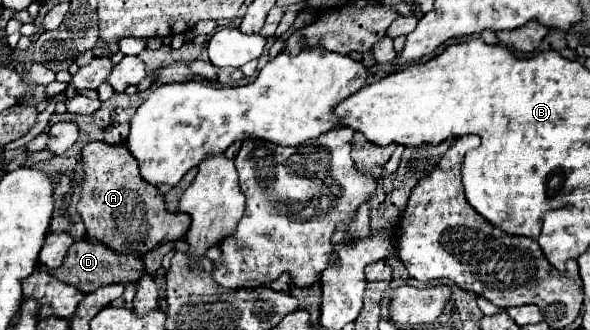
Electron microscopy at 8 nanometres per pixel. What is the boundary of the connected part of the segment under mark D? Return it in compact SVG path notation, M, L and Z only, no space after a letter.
M86 239L86 241L78 241L70 247L70 251L66 253L66 259L60 267L56 269L50 269L50 267L44 267L42 263L36 265L36 269L44 269L44 271L50 271L50 275L54 275L56 279L64 281L64 283L70 283L74 287L78 287L80 291L84 293L92 293L96 291L98 287L102 285L110 285L110 283L136 283L140 279L140 275L144 273L144 265L140 261L138 255L124 255L124 253L116 253L112 251L110 247L106 247L104 243L100 241L92 241L92 239Z

